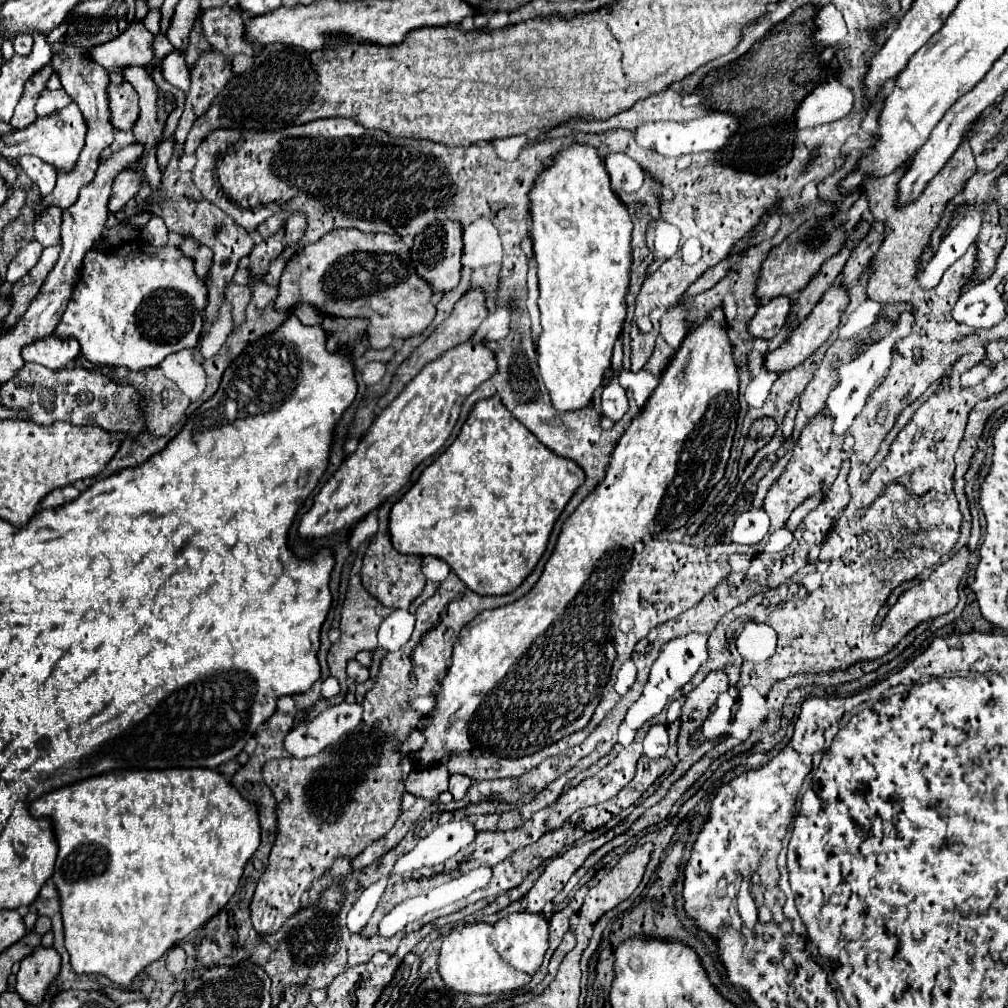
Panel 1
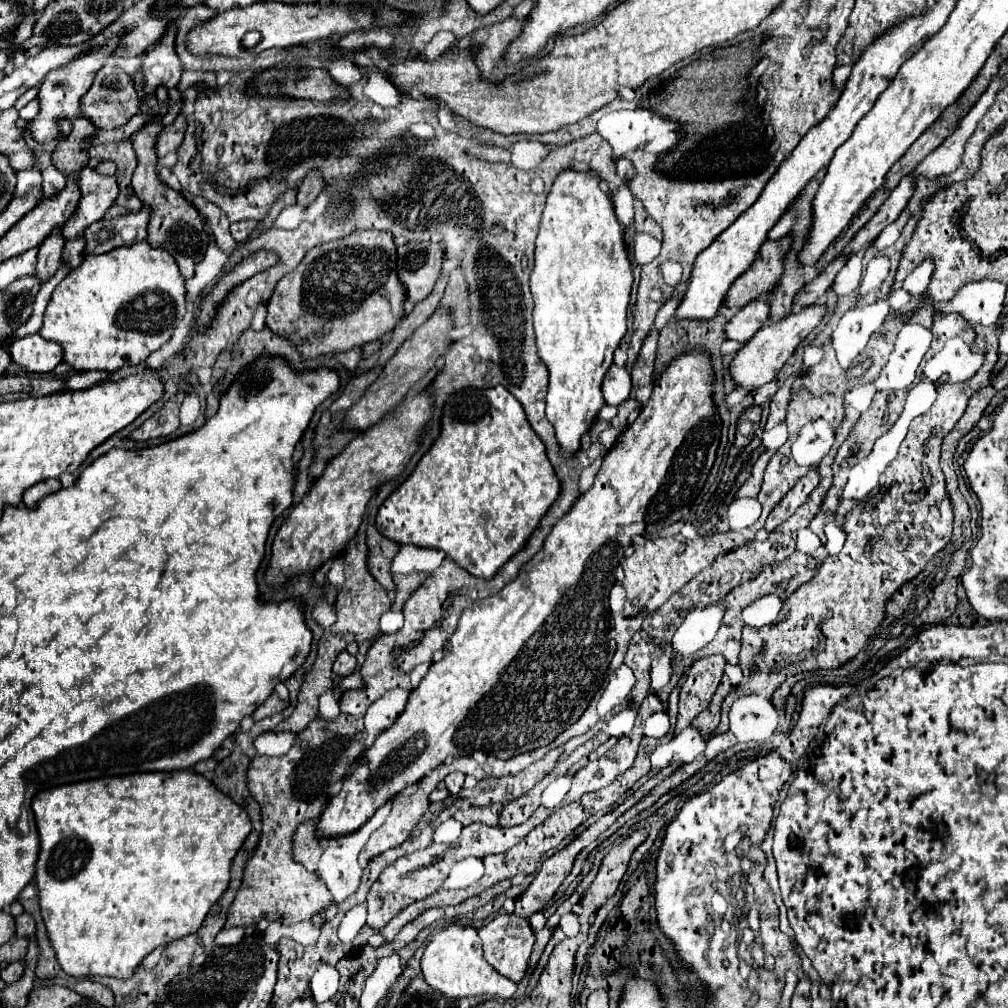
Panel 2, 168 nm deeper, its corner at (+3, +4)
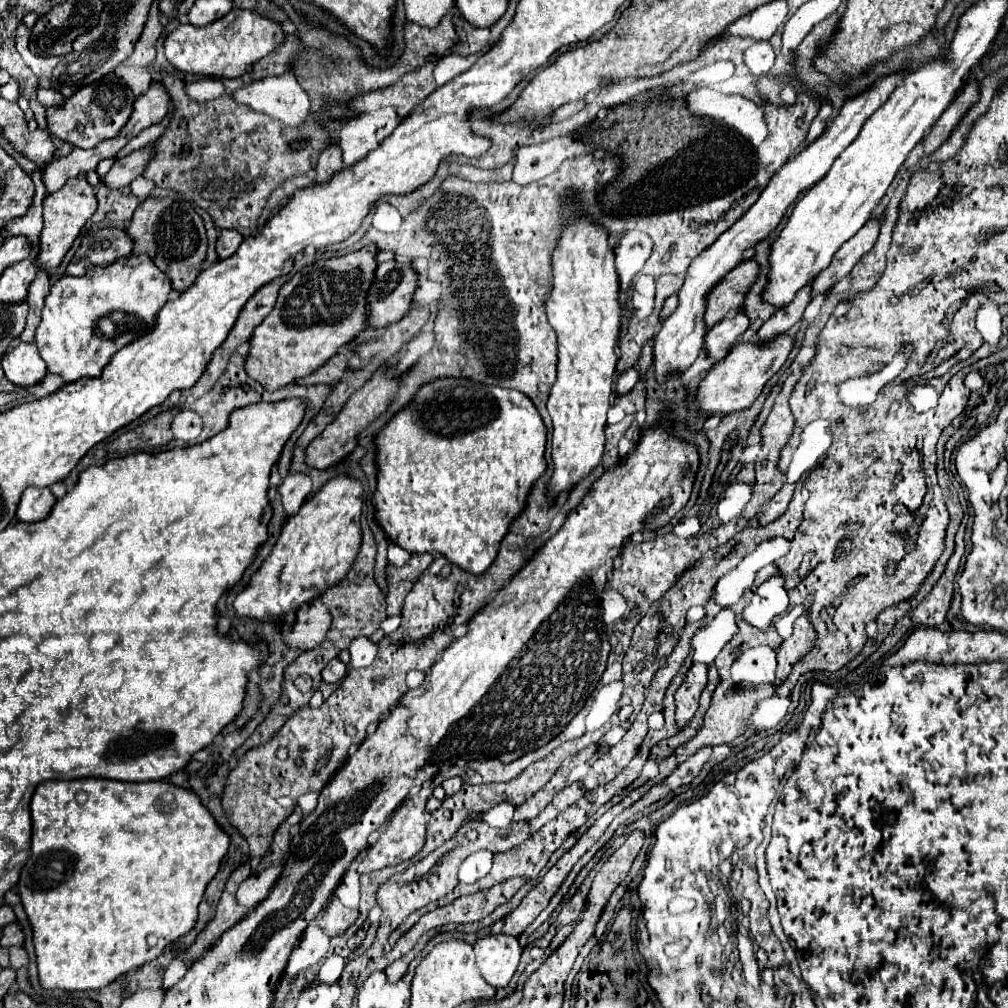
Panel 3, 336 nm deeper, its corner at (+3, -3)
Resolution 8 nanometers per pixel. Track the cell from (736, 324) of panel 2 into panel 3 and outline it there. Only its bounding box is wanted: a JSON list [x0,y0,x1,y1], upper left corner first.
[705,313,749,361]

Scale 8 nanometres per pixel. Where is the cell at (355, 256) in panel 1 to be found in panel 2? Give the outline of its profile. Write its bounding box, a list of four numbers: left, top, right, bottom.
[267,230,407,358]

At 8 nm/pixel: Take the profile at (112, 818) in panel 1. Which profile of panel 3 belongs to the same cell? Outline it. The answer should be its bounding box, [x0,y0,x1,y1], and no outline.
[17,779,229,991]

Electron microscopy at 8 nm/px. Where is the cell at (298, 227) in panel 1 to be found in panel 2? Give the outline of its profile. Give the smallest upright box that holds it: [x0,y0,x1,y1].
[297,172,323,208]

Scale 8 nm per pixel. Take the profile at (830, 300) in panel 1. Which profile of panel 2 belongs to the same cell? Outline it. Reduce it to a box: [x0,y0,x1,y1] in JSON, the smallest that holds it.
[729,306,827,390]

